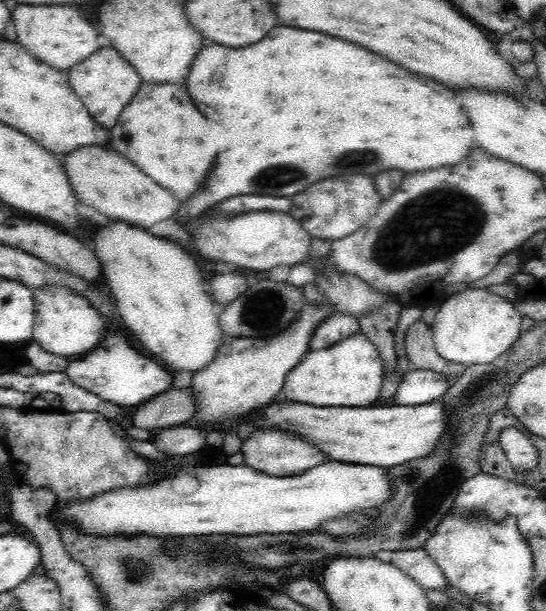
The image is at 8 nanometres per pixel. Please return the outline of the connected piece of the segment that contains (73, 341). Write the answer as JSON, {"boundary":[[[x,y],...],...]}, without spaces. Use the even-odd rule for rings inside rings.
{"boundary":[[[41,285],[37,289],[31,289],[31,292],[35,311],[32,339],[40,344],[43,351],[68,360],[81,357],[87,351],[95,349],[106,335],[106,320],[85,300],[85,297],[69,290],[68,287]]]}

